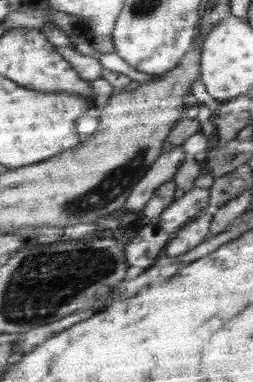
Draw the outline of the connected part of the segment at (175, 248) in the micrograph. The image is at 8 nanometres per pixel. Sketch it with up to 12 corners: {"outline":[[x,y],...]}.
{"outline":[[212,206],[171,240],[164,255],[189,253],[209,239]]}

